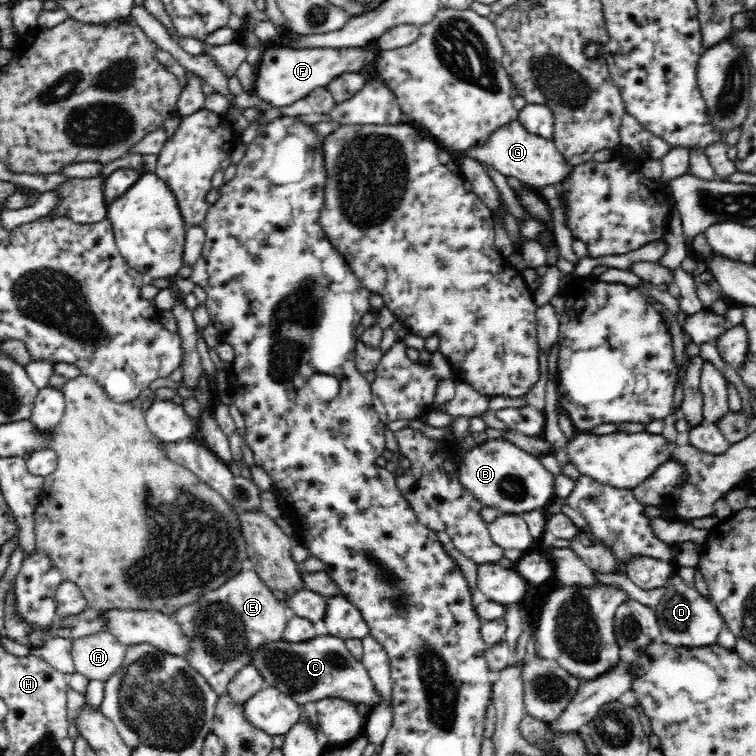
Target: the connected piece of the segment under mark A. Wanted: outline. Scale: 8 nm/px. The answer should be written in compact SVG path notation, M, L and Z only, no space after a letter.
M98 633L72 641L75 672L88 680L106 682L122 668L128 645L112 633Z

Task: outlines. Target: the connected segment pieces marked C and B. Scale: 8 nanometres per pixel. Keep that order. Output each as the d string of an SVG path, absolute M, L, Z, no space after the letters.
M332 635L316 636L304 642L288 642L283 638L266 641L251 652L250 664L259 670L265 686L277 688L301 705L334 697L355 704L364 702L372 708L379 697L363 663L350 654L344 639Z
M488 440L482 446L476 445L463 457L456 475L460 485L469 494L474 495L474 499L481 502L484 507L496 508L499 514L520 515L536 509L545 510L557 497L555 475L540 463L539 457L526 453L508 440Z

